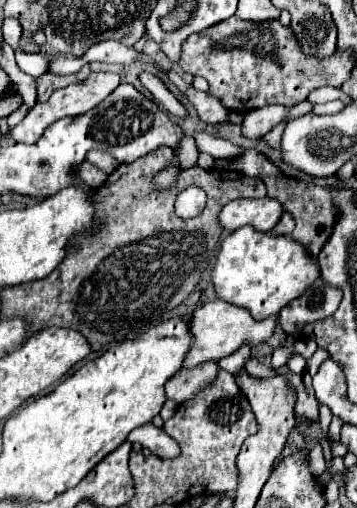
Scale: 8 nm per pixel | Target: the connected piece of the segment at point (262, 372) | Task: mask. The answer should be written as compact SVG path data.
M248 358L246 360L246 370L250 372L250 376L254 376L254 378L268 378L268 376L274 376L276 374L276 370L272 370L270 372L270 368L266 368L260 360L256 360L256 358Z

